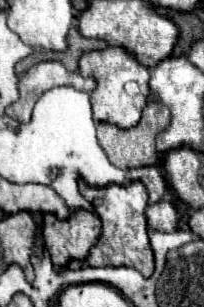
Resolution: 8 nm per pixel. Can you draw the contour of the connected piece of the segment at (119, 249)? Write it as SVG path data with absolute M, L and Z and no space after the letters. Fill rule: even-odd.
M139 181L129 183L125 187L109 185L103 189L91 189L81 183L81 193L95 207L95 213L101 217L103 223L99 243L89 251L85 263L91 267L133 267L143 277L151 277L155 269L155 259L147 237L147 189Z

